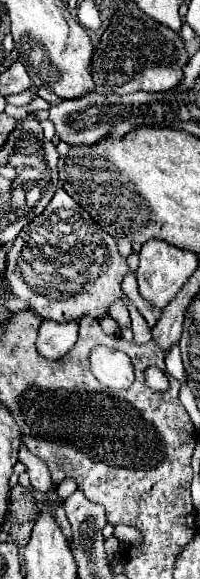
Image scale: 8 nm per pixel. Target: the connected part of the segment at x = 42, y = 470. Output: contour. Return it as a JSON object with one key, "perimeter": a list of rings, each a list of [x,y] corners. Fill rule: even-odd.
{"perimeter":[[[21,447],[21,449],[19,449],[19,461],[25,463],[27,473],[29,473],[29,479],[31,479],[31,485],[33,485],[37,491],[41,491],[41,493],[51,493],[51,491],[55,489],[47,465],[45,465],[41,459],[37,459],[35,455],[31,455],[31,453],[27,451],[27,447]]]}

